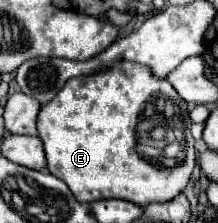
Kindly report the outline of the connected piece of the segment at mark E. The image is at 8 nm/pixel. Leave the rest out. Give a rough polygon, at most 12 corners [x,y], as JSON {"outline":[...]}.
{"outline":[[114,63],[38,113],[80,203],[184,191],[188,105]]}

